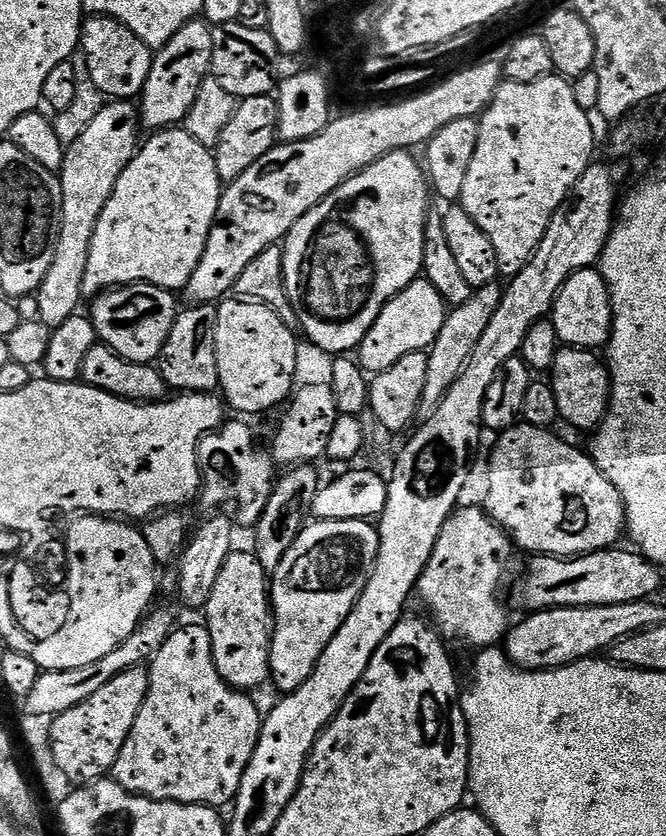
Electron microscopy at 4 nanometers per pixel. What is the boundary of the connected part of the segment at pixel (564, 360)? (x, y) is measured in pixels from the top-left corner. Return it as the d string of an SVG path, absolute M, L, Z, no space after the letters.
M564 346L556 353L550 369L550 383L554 398L558 401L560 420L572 428L581 428L589 433L599 429L600 423L608 415L608 402L612 399L612 379L608 376L608 365L596 356L599 355L587 348Z

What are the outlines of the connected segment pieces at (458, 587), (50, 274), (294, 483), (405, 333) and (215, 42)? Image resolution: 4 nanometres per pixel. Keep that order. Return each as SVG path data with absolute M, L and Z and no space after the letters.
M457 507L452 517L442 526L434 554L430 554L430 562L420 575L418 596L424 599L425 606L432 611L431 623L445 641L461 640L462 643L469 644L472 650L479 650L499 645L508 635L510 621L508 612L500 601L500 587L503 586L504 579L515 570L518 552L507 532L492 521L483 507L464 507Z
M112 100L105 103L94 122L86 126L82 138L67 145L58 173L62 186L62 210L54 258L50 262L50 270L46 270L46 278L41 282L40 289L34 293L38 300L39 320L47 328L62 326L66 318L77 315L79 308L76 307L84 293L82 282L86 274L90 242L94 238L94 226L106 202L110 202L110 194L114 194L114 186L122 170L126 170L126 166L136 157L140 132L142 121L137 105L127 100Z
M309 464L293 465L282 479L280 477L273 485L272 496L264 507L264 512L257 520L254 526L254 545L253 551L256 557L262 563L265 572L271 574L275 572L278 565L281 564L282 558L285 557L286 551L297 540L297 536L303 528L307 510L311 507L313 498L320 487L318 474L315 467Z
M418 278L393 300L386 302L382 314L378 314L366 338L362 338L358 349L360 367L368 374L385 372L394 366L394 362L398 362L398 358L406 358L406 354L428 352L438 338L438 330L442 330L442 322L446 322L449 311L442 294L438 294L428 280Z
M218 24L212 28L211 79L217 80L238 98L275 93L278 87L276 59L281 56L274 38L265 29L237 24Z

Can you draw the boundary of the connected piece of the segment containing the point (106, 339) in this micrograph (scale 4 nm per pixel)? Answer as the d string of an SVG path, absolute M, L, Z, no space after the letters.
M125 284L110 288L91 301L92 325L99 343L105 344L114 354L135 364L152 364L159 361L160 351L174 326L178 315L176 300L167 288L153 284Z

